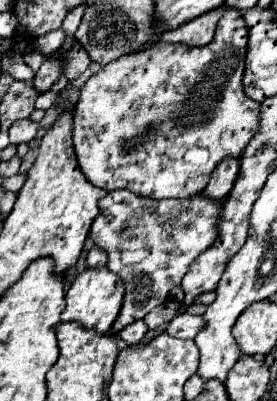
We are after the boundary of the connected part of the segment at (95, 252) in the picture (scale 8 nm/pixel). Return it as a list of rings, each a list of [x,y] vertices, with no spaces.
[[[93,248],[91,252],[89,252],[89,256],[87,256],[87,266],[89,268],[101,268],[101,266],[105,266],[107,264],[107,252],[103,252],[101,248]]]

